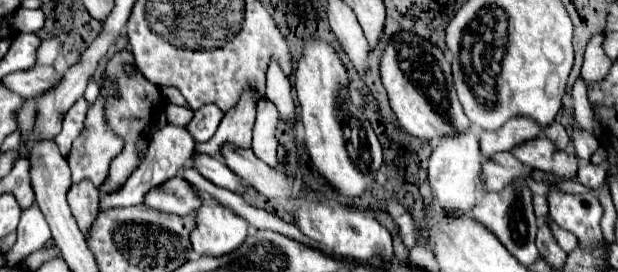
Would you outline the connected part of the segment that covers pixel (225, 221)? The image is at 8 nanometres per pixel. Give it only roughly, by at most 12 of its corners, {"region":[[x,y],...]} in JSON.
{"region":[[202,194],[190,234],[198,256],[238,250],[248,222]]}

